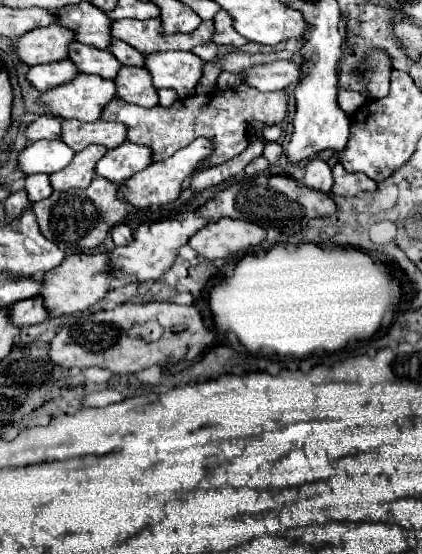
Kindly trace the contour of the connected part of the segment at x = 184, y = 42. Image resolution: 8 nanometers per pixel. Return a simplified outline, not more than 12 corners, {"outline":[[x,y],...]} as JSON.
{"outline":[[117,20],[113,36],[143,54],[193,50],[213,40],[213,20],[165,34],[161,20]]}

